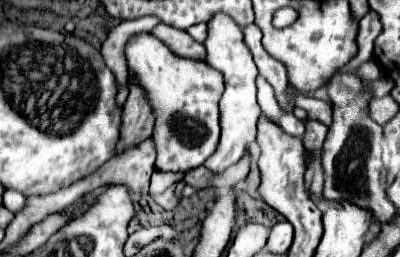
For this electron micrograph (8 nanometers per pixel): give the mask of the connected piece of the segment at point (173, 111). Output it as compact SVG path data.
M150 33L130 37L126 43L128 71L146 89L152 107L156 109L156 169L158 171L190 171L204 165L218 147L220 115L218 101L224 91L222 73L208 63L176 57L162 41Z

